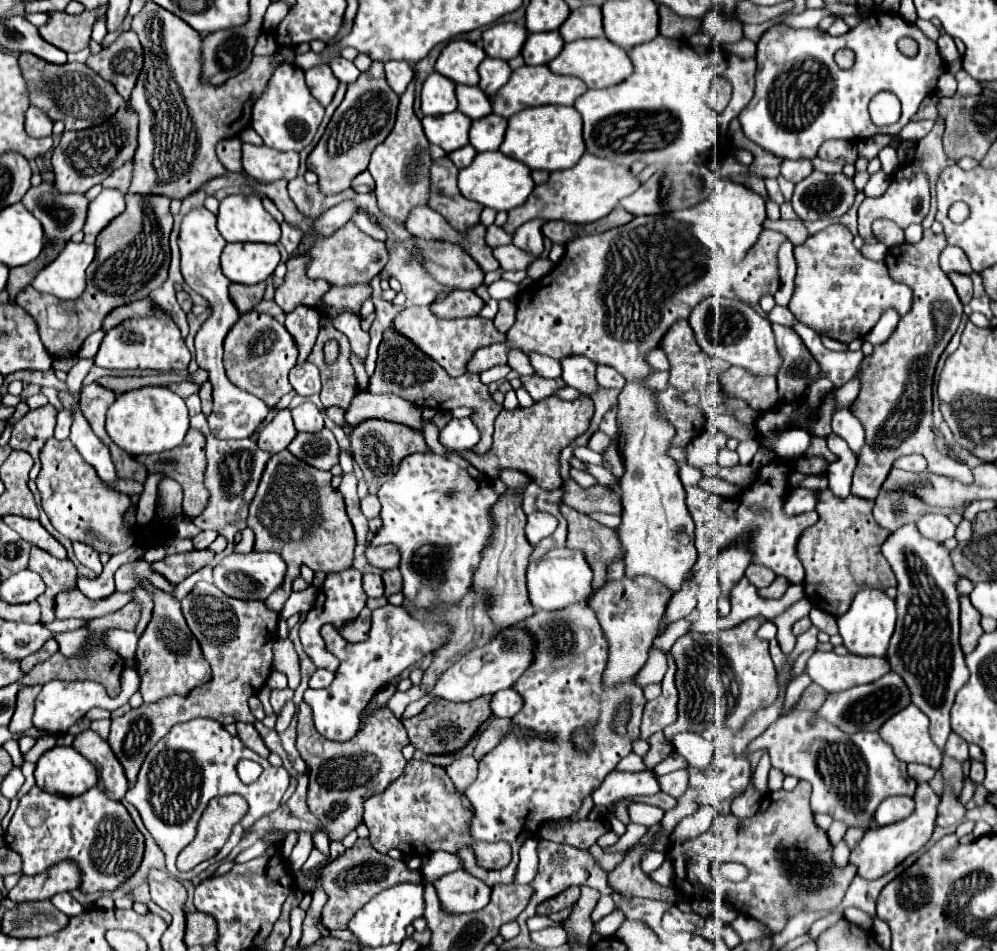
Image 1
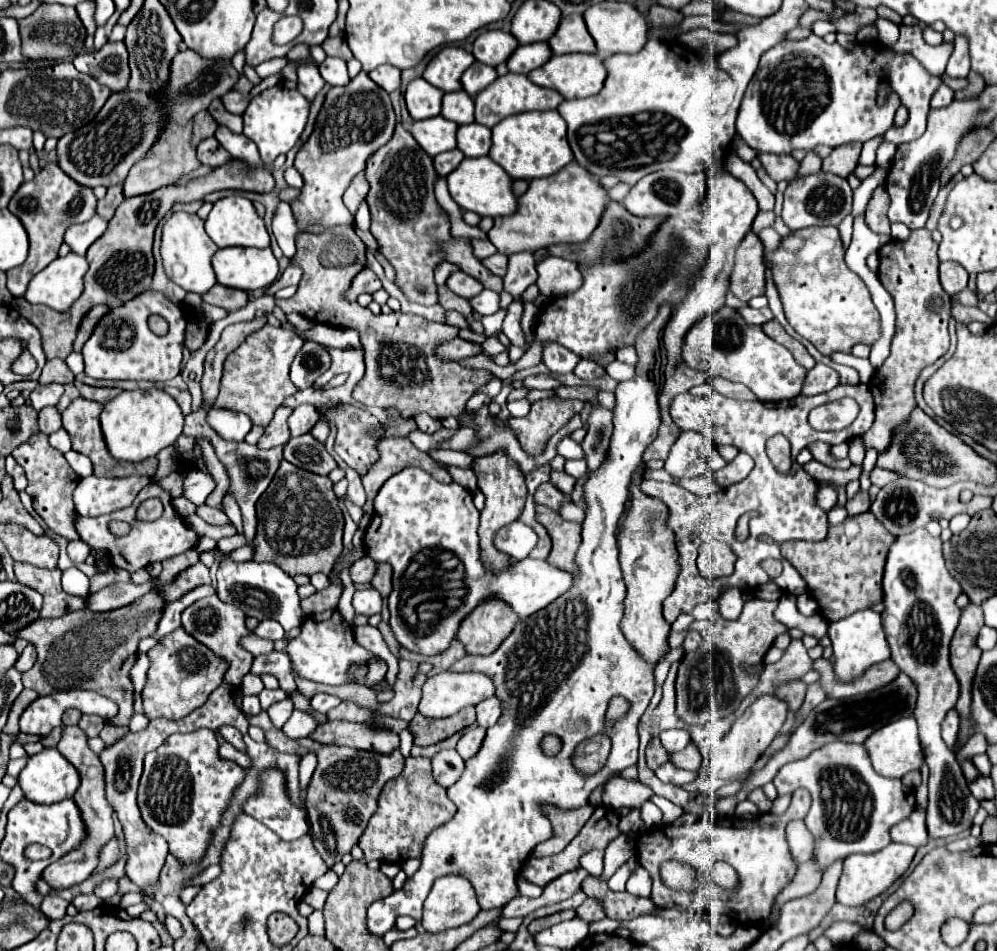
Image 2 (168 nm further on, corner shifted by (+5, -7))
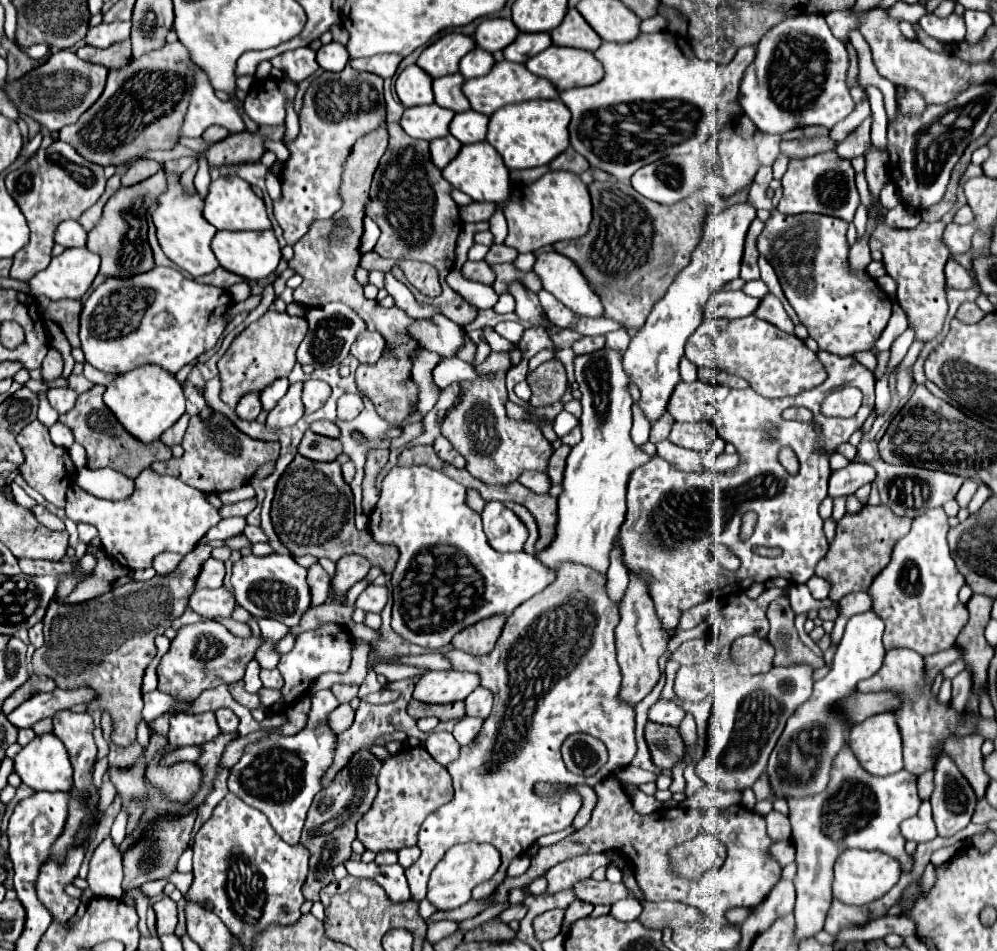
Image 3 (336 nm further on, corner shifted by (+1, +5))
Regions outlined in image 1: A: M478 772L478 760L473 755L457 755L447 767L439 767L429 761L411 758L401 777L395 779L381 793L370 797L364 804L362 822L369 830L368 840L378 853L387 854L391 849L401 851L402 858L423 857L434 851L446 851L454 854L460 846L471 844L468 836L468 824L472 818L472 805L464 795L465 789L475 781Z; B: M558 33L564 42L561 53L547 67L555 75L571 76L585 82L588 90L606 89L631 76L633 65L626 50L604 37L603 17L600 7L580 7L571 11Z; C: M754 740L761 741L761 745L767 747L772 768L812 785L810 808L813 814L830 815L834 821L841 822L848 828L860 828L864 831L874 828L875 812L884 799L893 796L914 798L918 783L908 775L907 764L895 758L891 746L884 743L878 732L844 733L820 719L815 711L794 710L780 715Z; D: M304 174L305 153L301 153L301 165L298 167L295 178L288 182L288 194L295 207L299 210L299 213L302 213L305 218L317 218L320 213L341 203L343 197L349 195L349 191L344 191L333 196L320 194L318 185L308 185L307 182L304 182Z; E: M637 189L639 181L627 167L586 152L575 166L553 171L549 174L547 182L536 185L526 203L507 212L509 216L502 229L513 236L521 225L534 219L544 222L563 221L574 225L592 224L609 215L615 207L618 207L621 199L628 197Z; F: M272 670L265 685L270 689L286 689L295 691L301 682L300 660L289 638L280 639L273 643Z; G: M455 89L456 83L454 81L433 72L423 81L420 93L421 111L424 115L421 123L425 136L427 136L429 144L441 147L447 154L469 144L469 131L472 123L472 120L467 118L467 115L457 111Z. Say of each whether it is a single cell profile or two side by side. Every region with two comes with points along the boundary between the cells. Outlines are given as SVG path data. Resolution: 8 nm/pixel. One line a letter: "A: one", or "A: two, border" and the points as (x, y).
A: two, border (444, 769), (451, 782), (463, 792)
B: two, border (603, 37), (576, 38), (564, 44)
C: one
D: one
E: one
F: two, border (272, 669), (275, 668), (284, 674), (288, 687)
G: two, border (456, 110), (443, 114), (424, 116)

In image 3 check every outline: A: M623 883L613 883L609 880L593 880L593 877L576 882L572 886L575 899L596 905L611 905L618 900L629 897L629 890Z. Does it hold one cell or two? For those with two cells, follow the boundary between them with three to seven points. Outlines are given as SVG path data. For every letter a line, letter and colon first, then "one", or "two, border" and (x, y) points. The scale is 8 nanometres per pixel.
A: one

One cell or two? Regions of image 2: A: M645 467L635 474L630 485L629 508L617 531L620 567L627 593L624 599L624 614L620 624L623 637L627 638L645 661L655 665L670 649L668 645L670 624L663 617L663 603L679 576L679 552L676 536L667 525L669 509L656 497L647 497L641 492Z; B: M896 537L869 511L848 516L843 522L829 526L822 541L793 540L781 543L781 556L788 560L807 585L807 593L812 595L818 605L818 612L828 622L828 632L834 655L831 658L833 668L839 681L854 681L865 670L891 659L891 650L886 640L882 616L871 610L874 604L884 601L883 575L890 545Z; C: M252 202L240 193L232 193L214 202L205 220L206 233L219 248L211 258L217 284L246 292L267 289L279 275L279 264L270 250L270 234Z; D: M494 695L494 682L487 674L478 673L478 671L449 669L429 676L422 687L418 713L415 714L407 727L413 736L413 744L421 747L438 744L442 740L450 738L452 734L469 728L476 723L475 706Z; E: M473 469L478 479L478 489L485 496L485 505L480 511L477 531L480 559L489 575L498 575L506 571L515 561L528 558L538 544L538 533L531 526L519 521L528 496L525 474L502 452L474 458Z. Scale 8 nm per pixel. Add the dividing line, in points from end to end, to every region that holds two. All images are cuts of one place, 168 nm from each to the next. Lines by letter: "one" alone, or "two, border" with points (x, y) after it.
A: one
B: two, border (870, 609), (868, 607), (858, 609), (828, 623)
C: two, border (269, 247), (228, 246), (219, 249)
D: two, border (474, 706), (472, 704), (467, 705), (447, 717), (428, 717), (418, 713)
E: two, border (518, 521), (512, 521), (504, 525), (493, 538), (493, 543), (514, 561)

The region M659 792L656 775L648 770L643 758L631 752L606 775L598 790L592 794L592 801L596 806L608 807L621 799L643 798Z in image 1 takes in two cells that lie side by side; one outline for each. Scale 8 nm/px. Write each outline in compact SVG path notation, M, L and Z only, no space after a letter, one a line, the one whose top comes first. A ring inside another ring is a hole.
M631 752L627 758L621 759L616 765L616 769L621 770L621 772L627 773L639 773L639 772L648 772L648 768L639 755Z
M614 769L592 794L592 801L596 806L608 807L621 799L643 798L659 792L656 775L651 771L627 773Z

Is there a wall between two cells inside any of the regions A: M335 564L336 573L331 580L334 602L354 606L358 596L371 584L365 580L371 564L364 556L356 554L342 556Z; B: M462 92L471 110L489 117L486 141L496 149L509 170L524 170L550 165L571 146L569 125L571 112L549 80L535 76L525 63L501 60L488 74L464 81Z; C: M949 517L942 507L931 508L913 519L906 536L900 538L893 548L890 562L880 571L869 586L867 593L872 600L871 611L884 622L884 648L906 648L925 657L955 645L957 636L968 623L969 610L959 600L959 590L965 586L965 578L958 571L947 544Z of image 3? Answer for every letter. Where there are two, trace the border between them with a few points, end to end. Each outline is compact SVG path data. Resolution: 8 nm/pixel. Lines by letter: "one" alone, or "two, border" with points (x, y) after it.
A: two, border (364, 579), (362, 578), (358, 581), (345, 594), (343, 604)
B: two, border (558, 97), (529, 99), (507, 104), (496, 109), (488, 116)
C: one

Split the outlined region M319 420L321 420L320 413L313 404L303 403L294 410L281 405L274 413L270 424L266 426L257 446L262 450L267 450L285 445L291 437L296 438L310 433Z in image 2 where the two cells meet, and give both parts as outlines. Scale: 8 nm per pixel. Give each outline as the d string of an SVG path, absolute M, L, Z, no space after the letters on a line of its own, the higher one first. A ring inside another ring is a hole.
M303 403L301 406L294 408L287 421L291 437L296 438L310 433L312 427L314 427L319 420L321 420L320 413L313 404Z
M279 406L274 413L274 416L266 426L264 434L258 440L257 446L262 450L282 446L289 442L291 432L288 427L288 417L292 414L293 409L286 406Z

